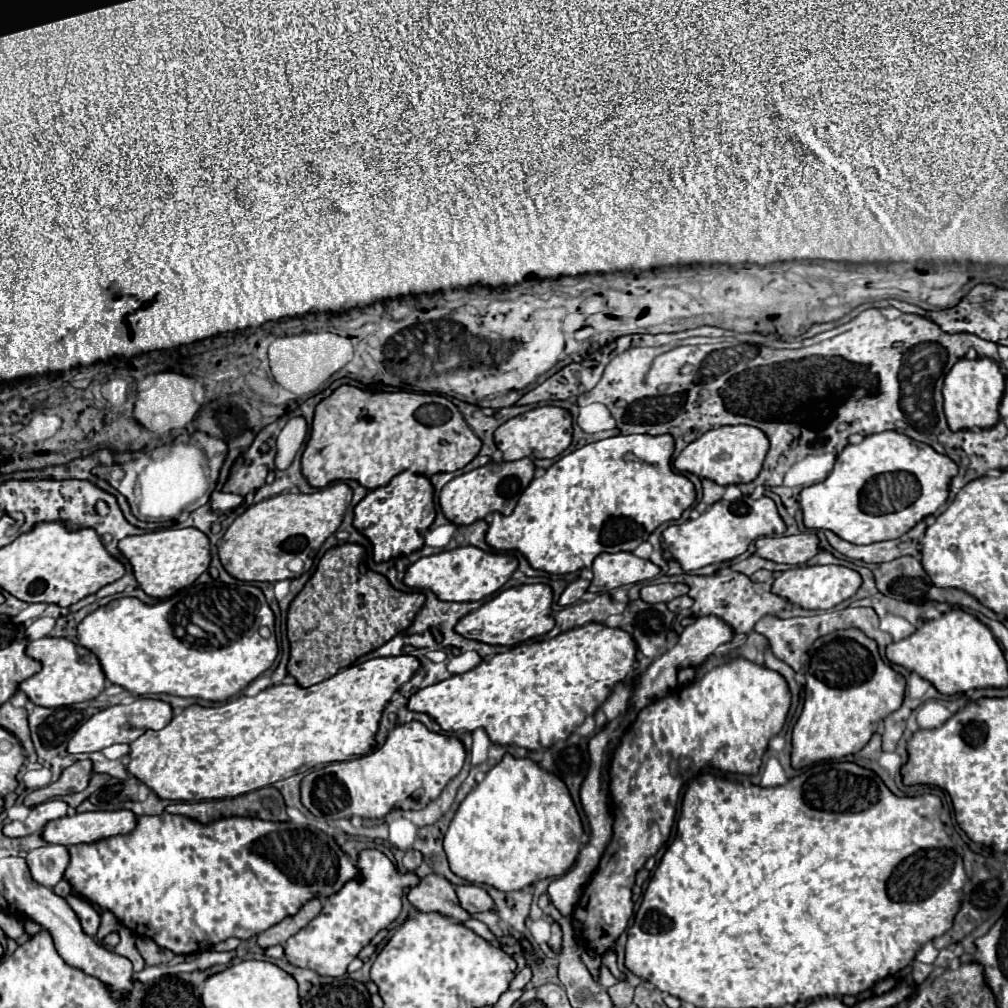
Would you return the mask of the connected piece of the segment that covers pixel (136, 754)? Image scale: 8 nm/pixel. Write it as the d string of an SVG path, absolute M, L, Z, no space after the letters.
M395 656L395 658L373 658L361 664L341 668L333 678L323 680L315 686L301 688L297 684L275 684L259 692L253 698L241 695L219 706L189 706L163 730L149 730L131 742L127 772L139 782L149 786L163 800L199 802L199 800L223 800L235 798L277 780L289 778L293 774L303 774L317 764L329 764L337 760L353 760L367 754L375 746L375 732L379 728L379 718L393 696L393 692L411 680L419 660L415 656Z

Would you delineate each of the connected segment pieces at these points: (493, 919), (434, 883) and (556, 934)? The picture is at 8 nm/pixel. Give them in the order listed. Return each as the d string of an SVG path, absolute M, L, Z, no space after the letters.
M485 912L485 914L477 914L477 918L479 920L483 920L493 932L495 932L495 936L497 938L501 938L503 936L502 930L497 928L497 920L499 920L499 916L497 916L497 912Z
M439 874L421 878L421 882L409 890L407 898L419 912L439 912L459 922L471 918L471 914L461 908L455 886Z
M553 922L553 926L551 926L551 938L549 938L547 944L551 946L551 950L553 950L557 956L561 954L561 928L559 928L557 922Z

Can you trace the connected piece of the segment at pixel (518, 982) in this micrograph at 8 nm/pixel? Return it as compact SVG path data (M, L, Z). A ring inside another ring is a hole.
M529 965L524 967L520 973L511 981L510 990L522 989L532 978L532 970Z

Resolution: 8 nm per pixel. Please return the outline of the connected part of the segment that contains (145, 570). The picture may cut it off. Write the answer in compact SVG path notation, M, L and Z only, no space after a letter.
M167 528L141 536L129 536L119 542L119 550L133 566L139 588L147 596L157 600L171 598L175 592L191 586L209 568L211 562L209 540L197 528L181 528L181 530Z

